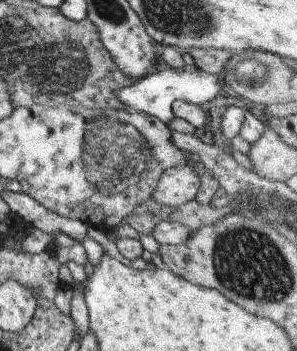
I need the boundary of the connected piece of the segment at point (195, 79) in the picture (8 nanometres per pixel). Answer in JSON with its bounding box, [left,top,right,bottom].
[112,64,225,126]

